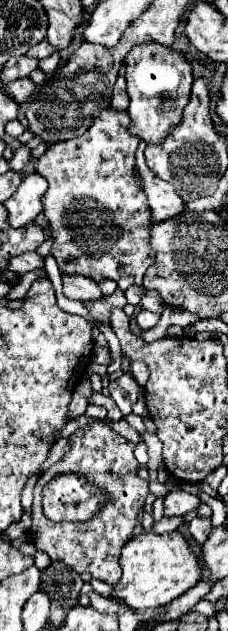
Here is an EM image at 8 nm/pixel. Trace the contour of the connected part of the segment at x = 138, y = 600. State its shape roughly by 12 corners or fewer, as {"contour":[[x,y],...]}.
{"contour":[[181,531],[141,533],[115,587],[133,609],[169,605],[201,581]]}

